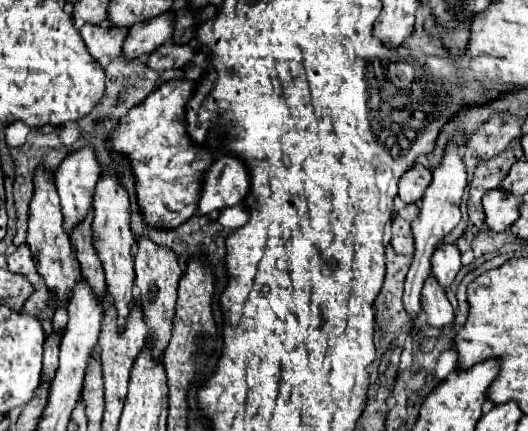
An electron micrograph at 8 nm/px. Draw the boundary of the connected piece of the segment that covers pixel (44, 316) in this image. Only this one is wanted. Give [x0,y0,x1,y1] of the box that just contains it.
[21,284,55,338]

